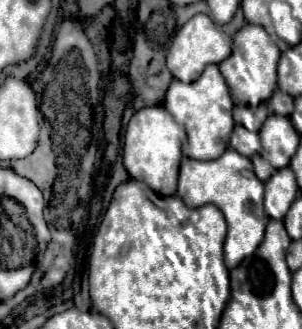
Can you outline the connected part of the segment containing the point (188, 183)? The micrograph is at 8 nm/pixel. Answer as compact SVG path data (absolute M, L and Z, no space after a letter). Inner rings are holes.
M227 149L221 157L211 161L197 161L183 157L179 171L179 187L176 194L185 201L187 207L199 207L205 203L221 209L227 221L227 239L225 239L225 265L229 269L237 267L245 257L253 255L259 247L267 215L263 213L263 183L251 171L253 163L249 157L239 155L233 149Z

